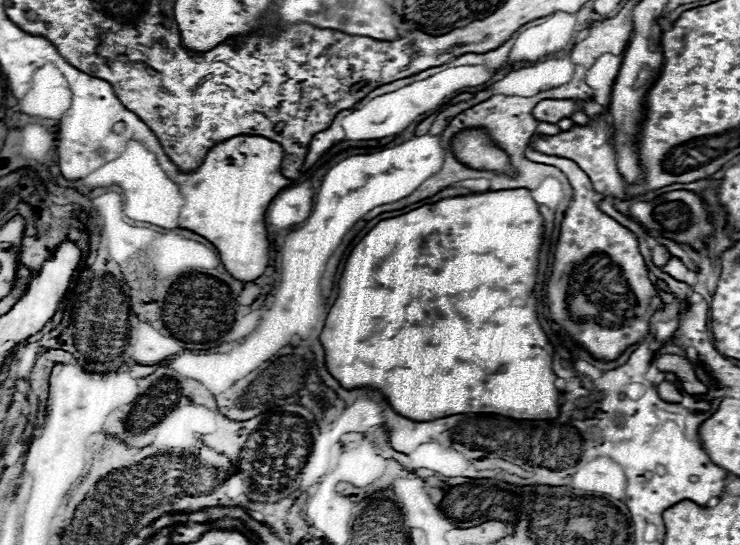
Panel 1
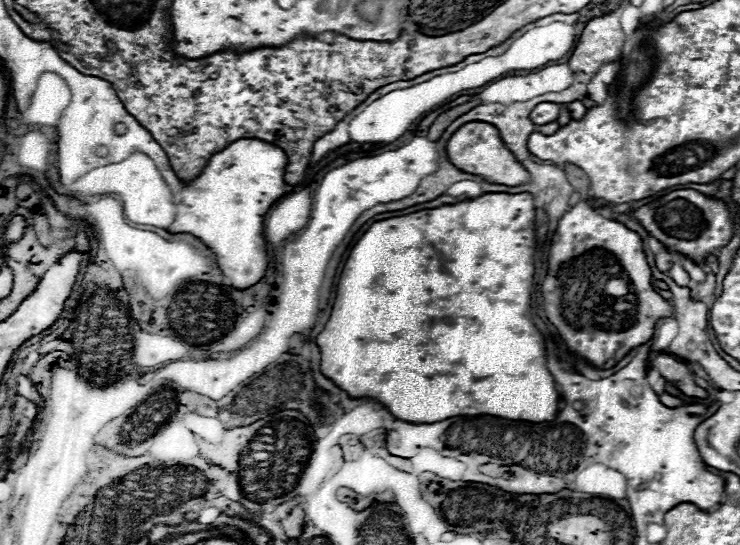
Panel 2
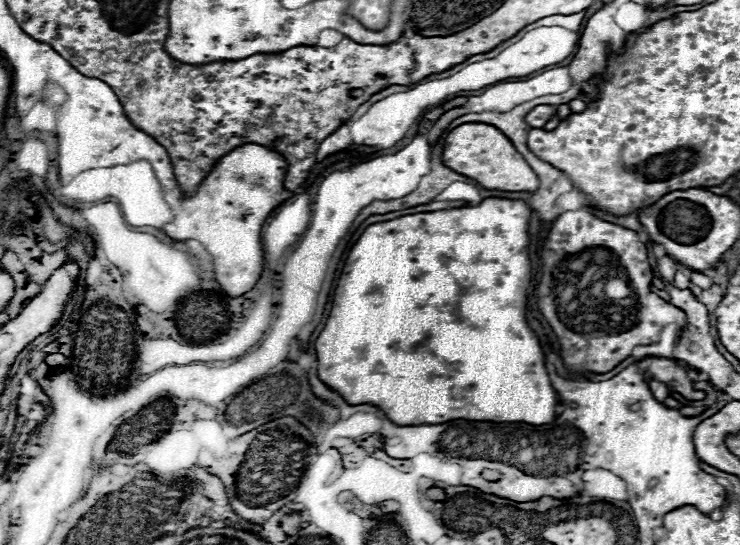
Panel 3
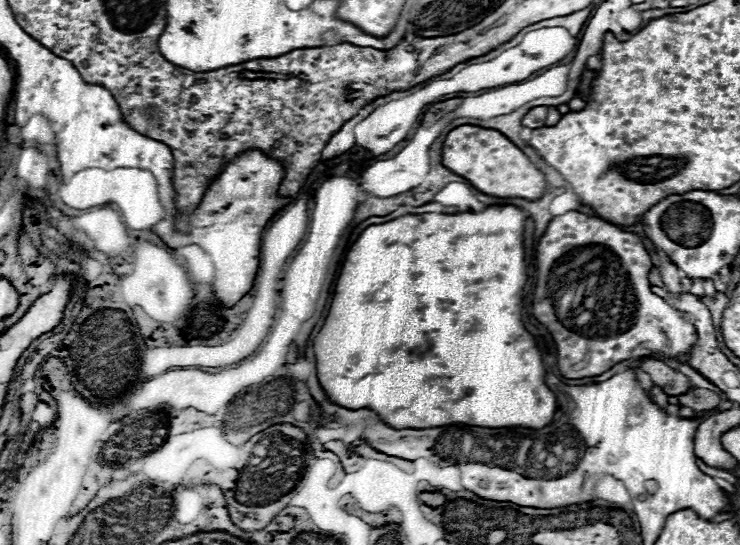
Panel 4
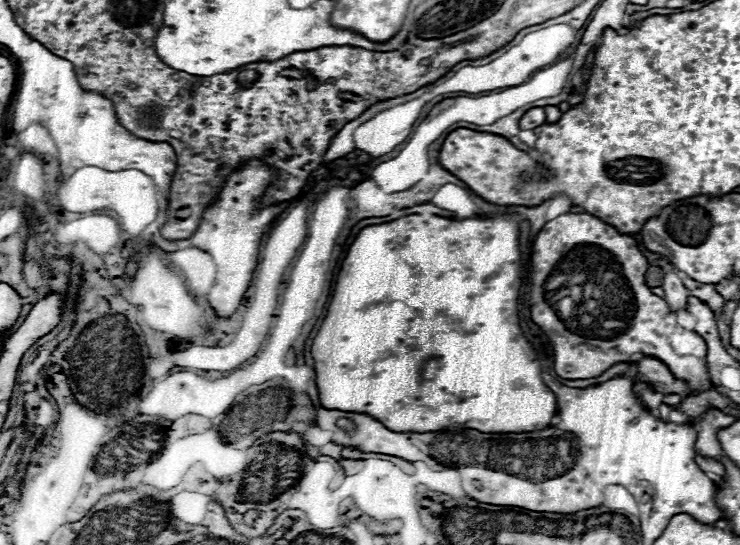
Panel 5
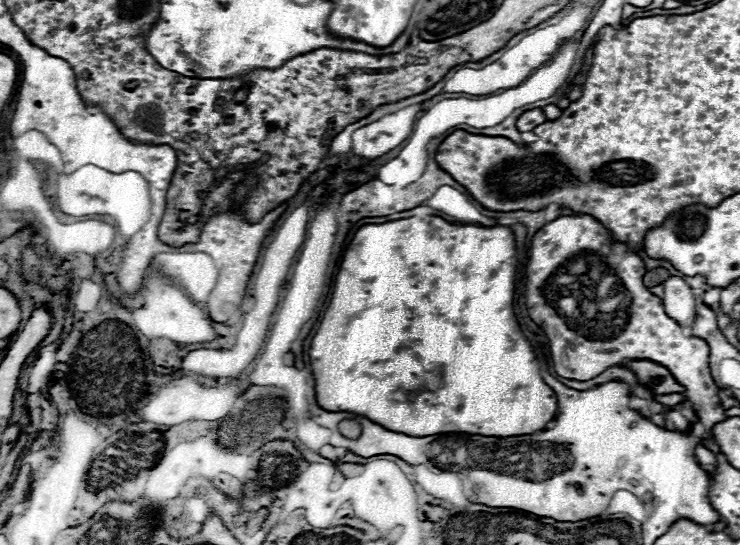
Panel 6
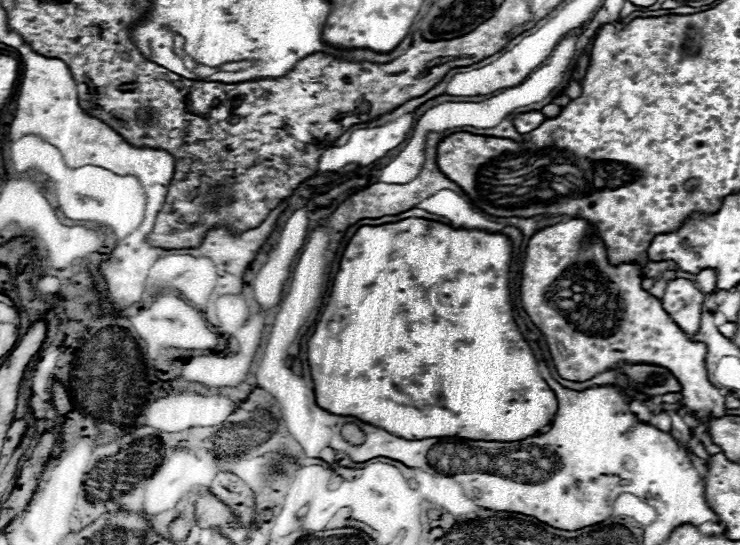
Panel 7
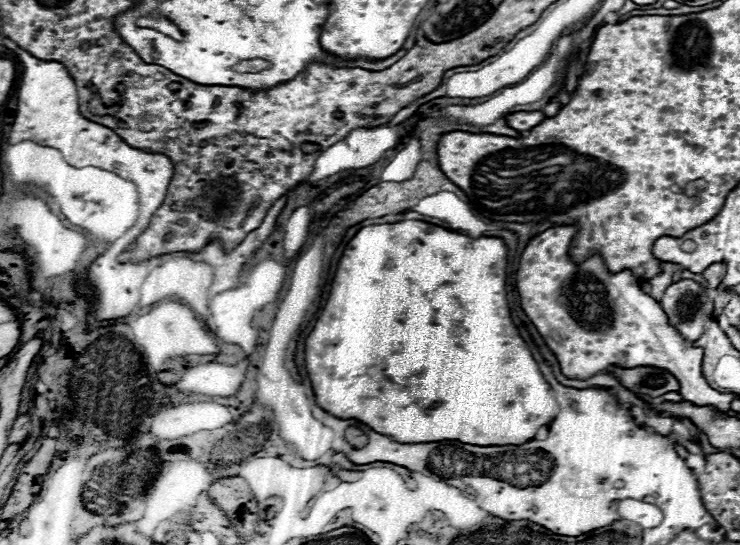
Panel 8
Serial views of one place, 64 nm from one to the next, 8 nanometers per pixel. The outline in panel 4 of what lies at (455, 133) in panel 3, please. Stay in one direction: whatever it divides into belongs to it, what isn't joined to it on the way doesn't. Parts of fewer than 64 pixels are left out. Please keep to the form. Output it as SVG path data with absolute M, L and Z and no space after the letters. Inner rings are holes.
M458 126L454 128L446 140L442 150L442 164L454 174L466 178L476 190L496 198L526 198L538 200L546 190L546 174L538 170L528 156L512 142L496 130L486 130L478 126ZM541 182L544 182L540 188Z

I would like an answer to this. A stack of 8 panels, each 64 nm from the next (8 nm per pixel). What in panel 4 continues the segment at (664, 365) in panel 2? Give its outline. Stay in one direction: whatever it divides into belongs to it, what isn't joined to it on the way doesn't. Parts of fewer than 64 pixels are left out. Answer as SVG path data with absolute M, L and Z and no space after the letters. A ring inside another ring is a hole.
M644 358L640 368L646 374L650 374L652 382L656 386L660 386L668 396L678 396L678 394L688 394L690 392L690 380L684 374L680 374L678 370L672 370L662 360Z

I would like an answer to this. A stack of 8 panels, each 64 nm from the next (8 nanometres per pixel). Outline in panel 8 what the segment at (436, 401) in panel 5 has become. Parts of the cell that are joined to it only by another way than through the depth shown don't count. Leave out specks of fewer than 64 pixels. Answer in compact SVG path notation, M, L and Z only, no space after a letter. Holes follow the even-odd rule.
M396 222L396 224L376 224L362 228L346 246L338 270L332 280L330 296L322 308L320 318L316 320L310 336L306 338L306 370L316 394L320 408L330 412L336 418L354 418L370 426L374 432L394 438L402 444L424 444L424 442L442 442L442 440L460 440L474 446L520 446L534 438L538 428L550 424L556 414L556 398L550 390L550 384L544 380L538 370L532 352L518 334L518 328L512 324L510 310L506 304L506 244L500 238L470 238L458 232L444 230L426 222Z

